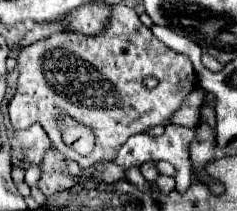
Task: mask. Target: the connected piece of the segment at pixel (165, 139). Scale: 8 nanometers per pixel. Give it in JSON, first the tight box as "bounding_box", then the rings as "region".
{"bounding_box":[94,124,196,192],"region":[[[170,124],[164,134],[160,138],[150,138],[148,134],[136,134],[132,138],[128,138],[122,148],[118,150],[118,156],[110,162],[96,162],[94,164],[94,170],[96,174],[102,172],[102,168],[106,164],[118,164],[118,166],[142,166],[144,162],[150,162],[150,160],[166,160],[170,162],[174,168],[176,168],[176,186],[178,186],[178,192],[184,192],[188,186],[190,186],[190,180],[192,180],[192,160],[190,160],[190,144],[196,136],[196,130],[192,128],[184,128],[184,126],[176,126],[176,124]]]}

